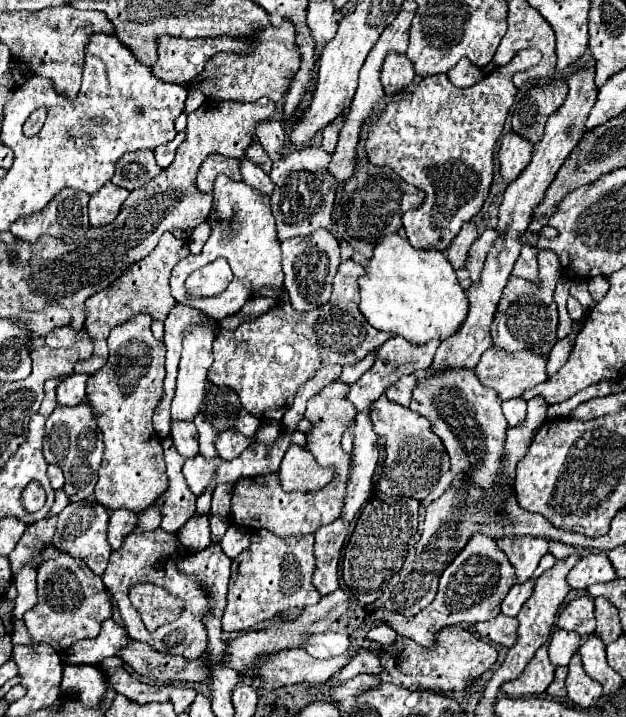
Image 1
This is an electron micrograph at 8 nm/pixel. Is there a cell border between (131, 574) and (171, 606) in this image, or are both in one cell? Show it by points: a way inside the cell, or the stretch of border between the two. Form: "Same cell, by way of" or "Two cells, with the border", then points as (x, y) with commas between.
Two cells, with the border (157, 630), (157, 628), (179, 618), (184, 608), (184, 600), (171, 594), (170, 591), (164, 589), (164, 586), (156, 583), (138, 583), (129, 590)

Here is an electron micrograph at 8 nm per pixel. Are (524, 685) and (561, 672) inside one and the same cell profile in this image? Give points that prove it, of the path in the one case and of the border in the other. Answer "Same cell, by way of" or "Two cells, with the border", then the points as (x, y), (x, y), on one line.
Two cells, with the border (545, 696), (549, 684), (551, 684), (551, 682), (553, 682), (554, 680), (554, 673), (556, 667)

